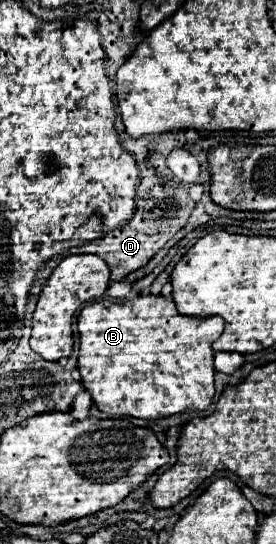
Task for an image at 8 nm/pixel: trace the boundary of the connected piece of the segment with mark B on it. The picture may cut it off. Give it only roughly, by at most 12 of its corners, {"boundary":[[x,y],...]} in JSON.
{"boundary":[[94,300],[78,370],[100,412],[160,420],[214,398],[220,316]]}

